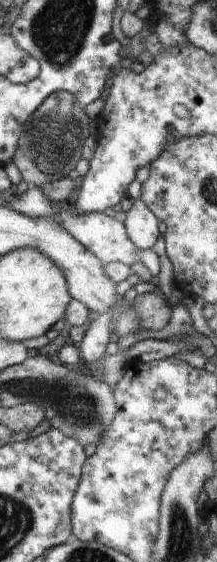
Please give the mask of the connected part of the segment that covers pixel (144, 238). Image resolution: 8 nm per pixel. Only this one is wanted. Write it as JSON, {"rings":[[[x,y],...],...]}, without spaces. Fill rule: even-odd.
{"rings":[[[134,199],[132,207],[126,212],[123,221],[129,238],[142,250],[152,250],[158,241],[160,231],[159,219],[141,199]]]}

